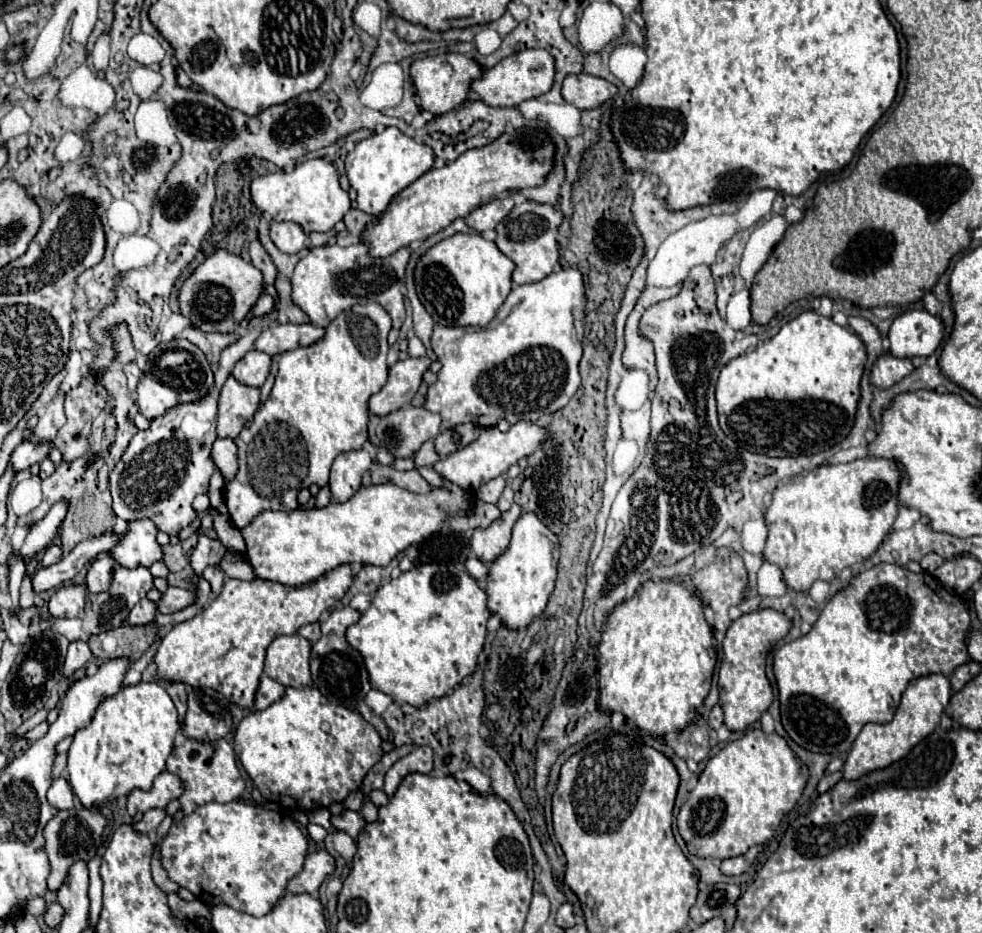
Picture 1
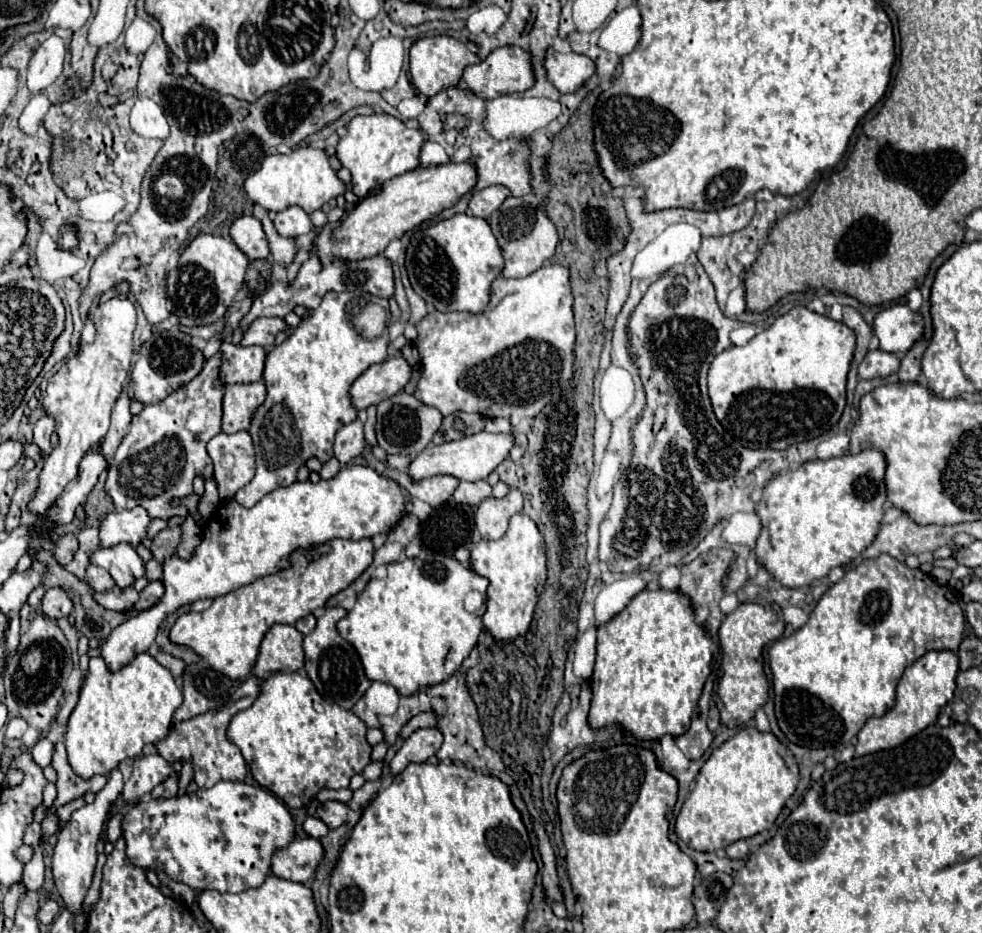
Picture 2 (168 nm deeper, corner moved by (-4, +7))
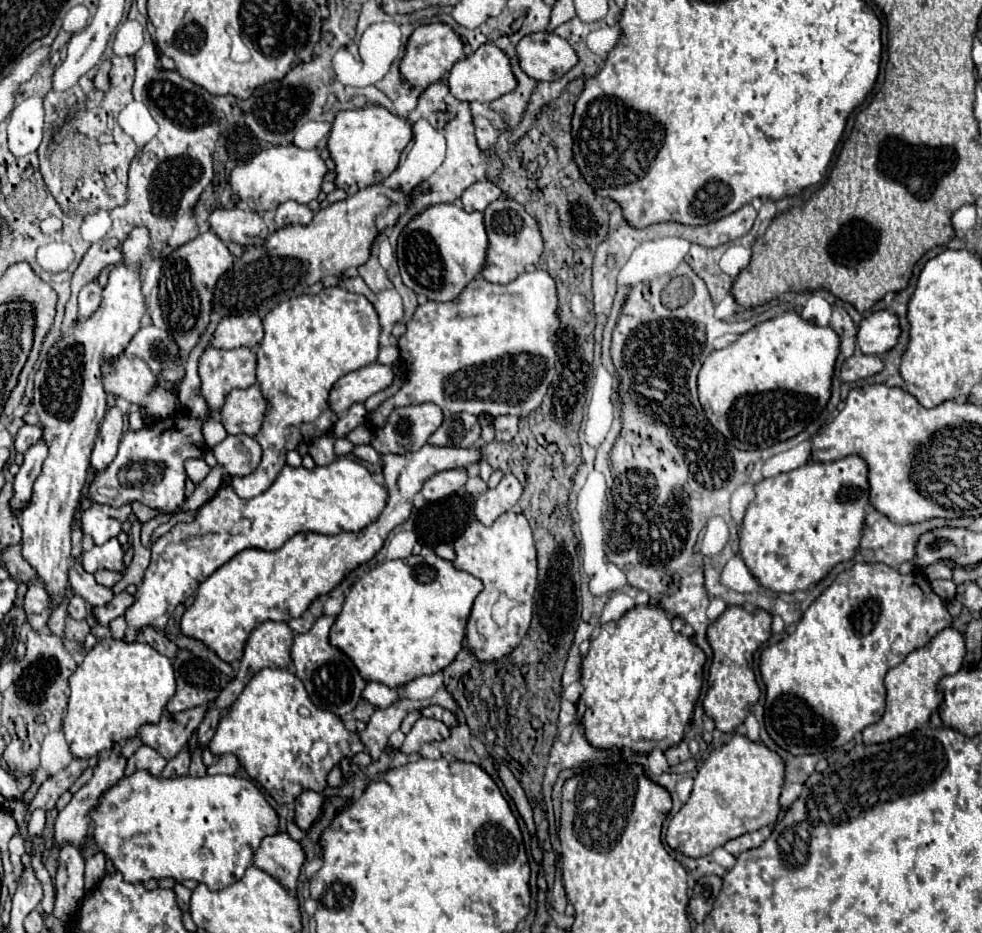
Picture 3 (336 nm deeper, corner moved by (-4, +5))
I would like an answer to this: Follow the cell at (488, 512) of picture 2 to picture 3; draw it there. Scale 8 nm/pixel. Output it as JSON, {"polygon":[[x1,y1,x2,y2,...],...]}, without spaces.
{"polygon":[[505,474,495,488,489,488,477,498,475,502,477,520,483,522,485,526,491,526,497,520,497,516,511,510,517,504,521,492,523,486,519,484,519,480,513,474]]}

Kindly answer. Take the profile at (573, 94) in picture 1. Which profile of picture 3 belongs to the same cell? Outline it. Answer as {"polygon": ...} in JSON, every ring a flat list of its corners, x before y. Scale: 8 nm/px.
{"polygon":[[533,32,515,46,519,66,529,78,557,80,577,64,575,50,553,32]]}

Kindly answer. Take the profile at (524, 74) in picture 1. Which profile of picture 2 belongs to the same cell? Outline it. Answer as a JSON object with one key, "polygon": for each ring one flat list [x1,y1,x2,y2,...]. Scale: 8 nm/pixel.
{"polygon":[[503,46,493,50,483,62,467,66,463,72,463,82,467,84,469,90,473,90,479,98,491,100,503,94,517,94,525,92,535,84,535,74,531,66,531,54,519,46]]}

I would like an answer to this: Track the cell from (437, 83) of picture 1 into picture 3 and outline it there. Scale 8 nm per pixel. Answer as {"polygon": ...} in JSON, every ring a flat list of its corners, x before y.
{"polygon":[[439,22,437,24,423,24,423,26,415,28,413,34,409,36,405,56,399,62,399,72,411,86,427,88,429,84,439,82,453,68,453,64,463,58,465,58,463,42,453,32,453,28,449,24,439,24]]}

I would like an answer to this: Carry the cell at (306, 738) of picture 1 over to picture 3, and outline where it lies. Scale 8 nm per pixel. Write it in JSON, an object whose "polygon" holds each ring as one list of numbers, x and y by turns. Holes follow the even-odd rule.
{"polygon":[[265,668,257,672,243,688,239,698,221,718,215,736,209,742,215,756,233,754,245,772,263,786,263,790,279,804,291,806,303,790,325,790,329,770,341,758,353,758,363,750,357,732,349,732,339,716,311,704,303,682,289,670],[315,740,329,744,329,754,321,762,311,762,309,750]]}

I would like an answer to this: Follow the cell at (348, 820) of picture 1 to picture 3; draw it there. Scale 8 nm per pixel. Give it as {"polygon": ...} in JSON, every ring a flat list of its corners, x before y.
{"polygon":[[301,792,299,800,295,800,295,824,301,830,307,830,313,820,319,818,321,814,321,804,323,804,323,796,319,792]]}

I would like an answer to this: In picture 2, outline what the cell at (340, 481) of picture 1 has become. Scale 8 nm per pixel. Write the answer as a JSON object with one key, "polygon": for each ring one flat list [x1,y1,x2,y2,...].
{"polygon":[[359,420,343,426,335,436,335,458,345,466,353,458,361,456,367,448,365,436,363,436,363,424]]}

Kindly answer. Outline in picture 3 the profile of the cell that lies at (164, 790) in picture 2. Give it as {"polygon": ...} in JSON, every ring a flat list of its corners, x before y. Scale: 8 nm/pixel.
{"polygon":[[189,744,167,762,167,766,163,768,161,776,163,778,171,778,171,776,183,776,189,774,189,762,191,762,191,754,189,754]]}

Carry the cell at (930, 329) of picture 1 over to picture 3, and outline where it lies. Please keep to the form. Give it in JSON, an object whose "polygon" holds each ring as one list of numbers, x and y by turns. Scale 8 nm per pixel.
{"polygon":[[881,310,865,316,857,328,857,348,863,354,883,356,889,348,897,344,899,338,899,320,895,314]]}

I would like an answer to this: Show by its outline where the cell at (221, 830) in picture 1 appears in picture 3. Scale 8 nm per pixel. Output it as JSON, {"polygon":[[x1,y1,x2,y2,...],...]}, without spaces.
{"polygon":[[137,770,131,776,123,776,117,784,103,792,97,806,89,812,91,834,97,850,113,862,127,882,147,882,151,878,195,880,217,892,245,874,245,868,253,864,253,852,261,844,263,836,275,834,279,826,277,812,263,798,261,790,245,778,215,774,215,776,177,776,161,778,149,772]]}

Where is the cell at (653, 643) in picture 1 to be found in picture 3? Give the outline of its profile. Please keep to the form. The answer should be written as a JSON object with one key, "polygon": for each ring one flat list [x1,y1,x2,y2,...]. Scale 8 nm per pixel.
{"polygon":[[647,604,647,606,635,606,631,608,629,612,625,612,625,616,621,616,619,620,615,622,607,622,603,624,595,638,591,638,591,646,589,646,589,654,583,658,583,670,581,670,581,684,583,684,583,692,581,692,581,698,579,698,579,712,581,712,581,720,583,720,583,728,585,728,585,738,591,746,595,748,603,748,603,750,609,750,613,746,617,748,631,748,639,754,649,754,651,750,659,748,659,750,667,750,675,744,679,744,679,740,683,738,685,734,685,726,689,724,691,720,691,714,693,714,693,706,695,706,695,700,699,696,699,690,701,690,701,676,703,676,703,664,705,664,705,654,703,650,687,636,679,634,679,632,673,632,671,628,671,618,667,616,667,612,659,606,653,606,653,604]]}

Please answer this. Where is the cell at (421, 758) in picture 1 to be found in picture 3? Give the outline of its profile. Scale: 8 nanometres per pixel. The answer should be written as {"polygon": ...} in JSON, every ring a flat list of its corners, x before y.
{"polygon":[[421,716,415,726,411,728,411,732,407,734,403,746,401,746,401,752,403,754,413,754,413,752,419,752,419,748,427,742,435,742,435,740,443,740,445,738,445,732,449,732,449,728,441,722,441,720,435,720,435,718,425,718]]}

